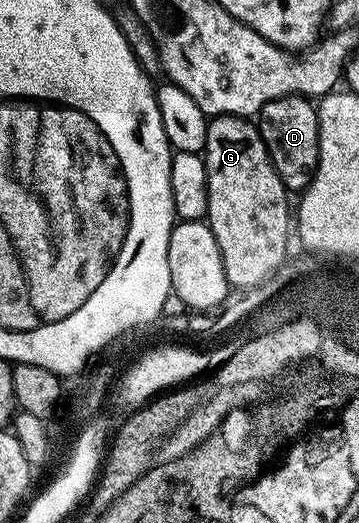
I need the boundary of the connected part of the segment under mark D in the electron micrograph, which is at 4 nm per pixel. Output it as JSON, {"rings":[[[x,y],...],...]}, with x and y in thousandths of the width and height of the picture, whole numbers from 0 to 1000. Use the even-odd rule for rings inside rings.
{"rings":[[[847,184],[766,187],[724,208],[719,239],[791,361],[805,367],[855,363],[869,338],[880,335],[891,304],[891,228],[883,205]]]}

